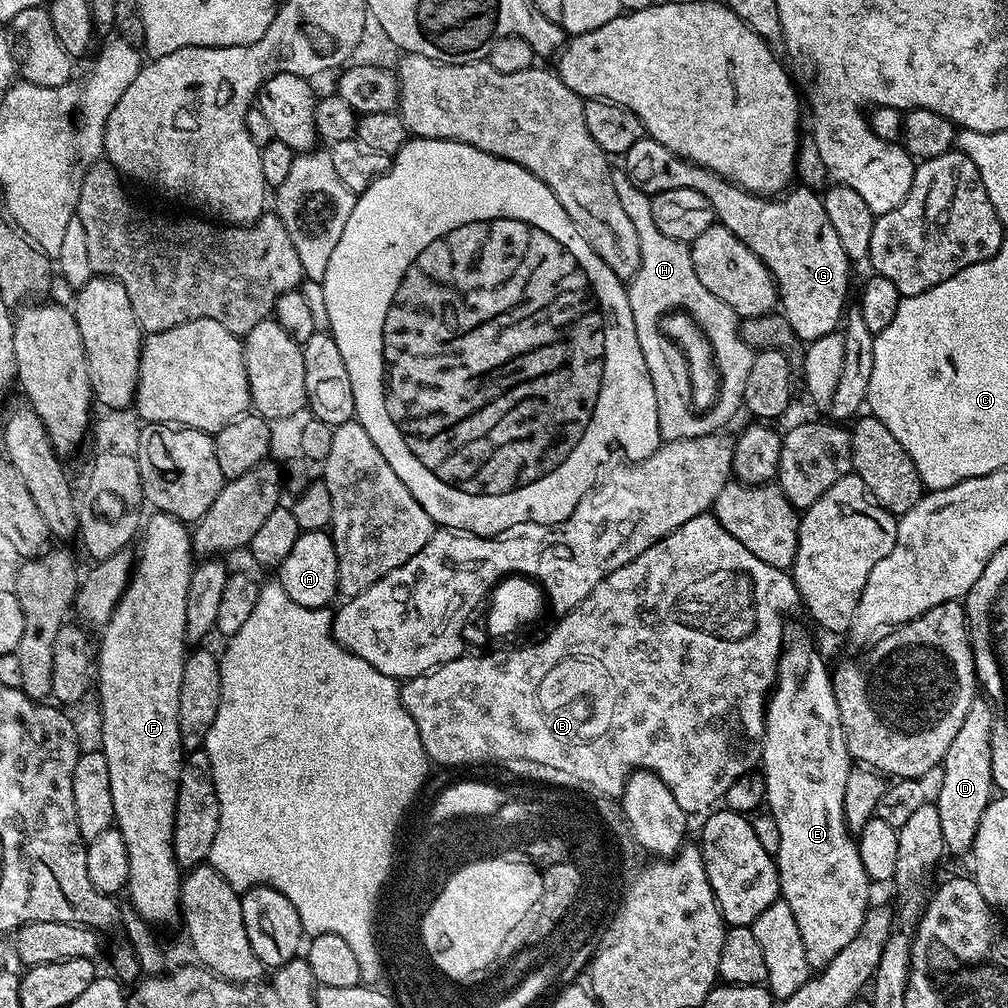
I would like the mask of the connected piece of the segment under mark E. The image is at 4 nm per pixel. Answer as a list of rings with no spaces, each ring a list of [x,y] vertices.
[[[796,640],[787,645],[780,654],[780,671],[776,673],[776,682],[771,696],[768,698],[768,706],[764,714],[764,745],[760,748],[759,767],[764,768],[762,779],[764,781],[764,795],[766,797],[766,808],[772,814],[774,822],[778,824],[779,849],[774,859],[776,868],[780,871],[780,894],[782,899],[790,906],[794,919],[798,922],[798,930],[802,934],[802,946],[806,946],[806,958],[808,959],[809,969],[819,970],[825,968],[838,954],[838,950],[843,950],[849,942],[862,930],[862,922],[866,918],[870,907],[868,895],[871,894],[873,885],[866,874],[866,866],[862,866],[862,858],[857,841],[853,833],[848,831],[844,821],[844,811],[842,810],[842,794],[846,794],[846,778],[850,767],[850,757],[846,738],[842,730],[842,718],[838,714],[838,702],[832,693],[832,677],[829,665],[824,665],[824,660],[807,644],[804,640]]]

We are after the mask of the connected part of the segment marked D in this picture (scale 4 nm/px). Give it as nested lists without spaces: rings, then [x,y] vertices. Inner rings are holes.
[[[977,694],[966,710],[966,719],[950,750],[946,750],[940,776],[940,789],[934,792],[934,803],[938,818],[942,821],[942,838],[945,849],[956,856],[967,857],[972,850],[972,843],[978,834],[978,824],[982,814],[994,799],[992,783],[992,714],[993,707],[983,695]]]

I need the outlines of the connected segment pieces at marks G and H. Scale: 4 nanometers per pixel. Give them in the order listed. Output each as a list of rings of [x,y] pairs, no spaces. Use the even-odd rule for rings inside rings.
[[[731,184],[726,195],[710,195],[708,201],[717,221],[722,226],[726,226],[726,230],[730,230],[734,238],[746,242],[746,246],[750,246],[750,250],[772,272],[776,283],[778,304],[786,322],[794,326],[794,334],[798,334],[800,340],[811,342],[837,331],[845,319],[844,299],[848,296],[850,261],[846,250],[842,250],[842,242],[838,242],[838,234],[834,226],[830,226],[830,218],[826,218],[826,206],[823,199],[813,189],[803,186],[793,187],[791,192],[792,198],[788,206],[760,206],[758,204],[761,203],[754,200],[749,200],[750,202],[740,200],[745,199],[744,189],[737,184]]]
[[[616,166],[612,169],[614,190],[618,190],[618,199],[626,210],[630,222],[634,222],[634,230],[638,230],[638,246],[640,247],[640,268],[636,277],[627,285],[630,310],[634,314],[634,326],[638,334],[638,346],[642,346],[642,358],[646,358],[646,370],[650,374],[650,382],[654,382],[654,398],[658,410],[658,430],[661,441],[681,440],[682,438],[698,438],[710,436],[721,431],[723,424],[732,420],[736,411],[741,411],[746,390],[746,374],[750,374],[753,349],[746,346],[740,337],[738,317],[722,298],[714,298],[706,286],[694,274],[692,249],[689,245],[678,242],[674,238],[666,238],[662,230],[652,217],[652,201],[624,172],[623,167]],[[671,304],[687,304],[695,312],[707,329],[708,343],[716,349],[724,374],[723,399],[710,410],[701,411],[701,416],[695,416],[688,407],[690,401],[683,392],[680,382],[676,378],[674,361],[669,356],[666,345],[656,336],[656,327],[653,321],[661,309]]]

